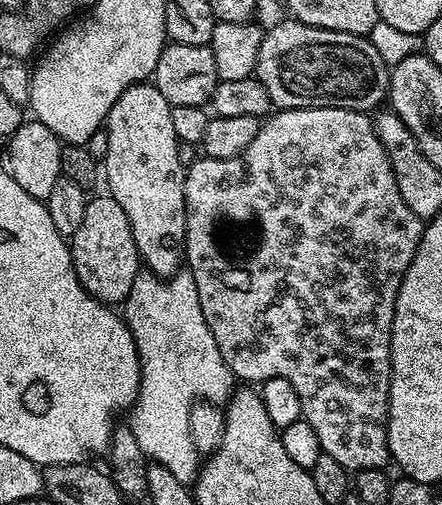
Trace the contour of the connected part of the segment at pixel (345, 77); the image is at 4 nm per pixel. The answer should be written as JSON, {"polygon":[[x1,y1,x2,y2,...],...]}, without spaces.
{"polygon":[[285,18,282,24,277,24,273,29,265,32,263,46,259,48,255,75,263,82,263,86,267,86,267,94,271,94,273,103,278,109,346,108,369,114,386,103,390,71,390,65,385,64,383,58,379,58,379,50,371,46,368,38,316,28,304,24,301,20]]}

